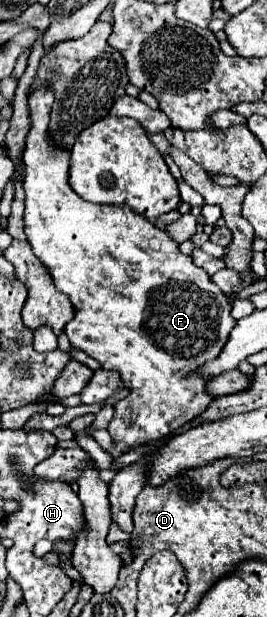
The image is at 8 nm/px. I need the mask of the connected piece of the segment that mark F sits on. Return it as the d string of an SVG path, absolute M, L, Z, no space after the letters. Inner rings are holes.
M47 72L47 84L39 84L39 88L27 94L29 132L23 152L23 188L27 196L25 232L31 240L35 256L39 256L39 260L49 270L55 288L67 294L75 308L75 318L65 326L73 348L79 348L91 358L99 360L105 370L117 370L123 384L131 390L127 398L119 400L113 406L115 416L109 424L109 434L115 440L115 446L109 450L109 454L117 458L123 452L129 452L133 446L167 436L179 426L191 422L209 406L213 398L205 392L207 380L187 380L187 376L207 360L219 356L237 320L233 320L229 314L229 296L219 292L211 276L203 268L195 266L191 256L185 256L179 250L179 244L165 230L145 220L145 216L131 212L131 208L91 204L73 192L73 188L69 186L71 148L55 148L55 144L51 144L51 138L47 136L47 124L53 104L51 84L57 78L59 72Z

